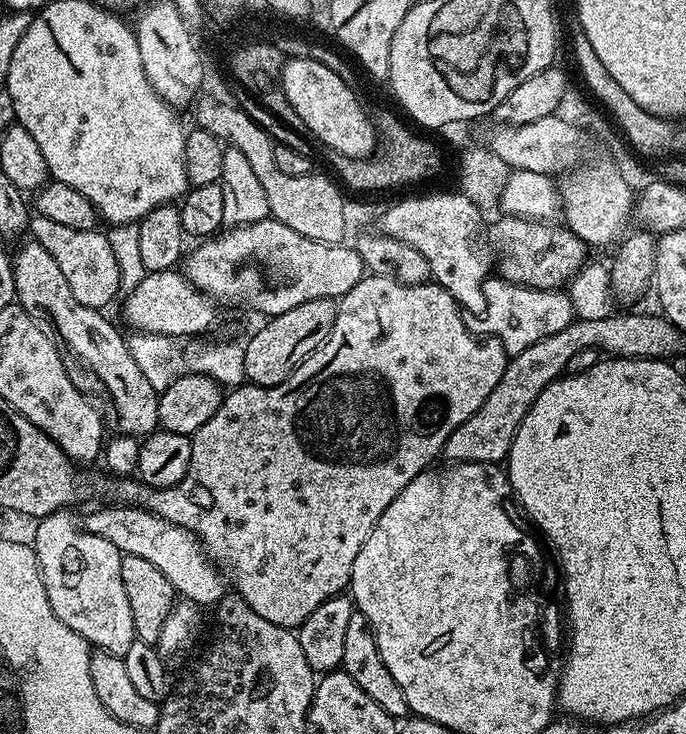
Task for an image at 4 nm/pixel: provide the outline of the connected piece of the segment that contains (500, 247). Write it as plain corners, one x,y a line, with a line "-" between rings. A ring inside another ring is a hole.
505,215
503,219
492,228
492,244
496,247
499,275
512,284
534,290
560,290
574,279
589,259
589,246
566,226
556,222
524,220
520,216

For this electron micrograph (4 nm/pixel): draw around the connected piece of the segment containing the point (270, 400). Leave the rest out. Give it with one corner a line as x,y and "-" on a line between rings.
365,274
345,296
339,297
336,306
336,317
334,318
334,330
330,330
330,338
326,338
326,342
322,342
322,346
318,346
318,350
314,350
314,354
310,354
303,360
281,384
263,388
257,384
245,382
241,384
240,387
231,389
231,391
225,395
223,402
218,406
218,410
214,410
214,418
210,418
210,422
206,422
206,426
202,426
197,432
193,432
191,435
192,449
190,450
190,466
186,470
182,482
178,482
172,488
150,488
147,484
141,484
135,479
124,478
119,481
120,485
117,486
116,492
121,496
119,499
123,501
125,505
135,505
148,509
149,512
153,512
155,515
168,519
170,522
176,523
178,526
193,532
200,540
200,543
202,543
205,552
207,552
211,559
226,573
227,579
231,581
231,583
232,580
236,583
236,588
234,588
235,595
241,596
254,610
254,614
262,614
262,618
266,618
266,622
274,622
274,626
282,626
283,628
291,628
293,630
299,629
300,624
306,622
306,618
310,618
310,614
314,614
314,610
318,610
318,606
322,606
322,602
326,602
330,598
341,595
341,593
351,585
354,558
358,558
358,550
362,550
366,538
370,538
370,530
374,530
378,518
382,518
382,510
386,510
386,506
390,506
394,502
394,498
398,498
398,494
402,494
402,490
406,490
406,486
419,472
425,471
425,469
431,465
428,463
430,463
436,455
439,457
441,453
443,453
444,443
450,438
454,430
462,426
462,424
474,415
478,408
486,402
487,398
490,397
491,391
494,390
499,379
502,378
509,359
508,351
500,345
500,341
491,338
477,339
460,305
457,304
455,298
452,297
442,285
435,282
406,285
400,284
399,281
394,280
392,277

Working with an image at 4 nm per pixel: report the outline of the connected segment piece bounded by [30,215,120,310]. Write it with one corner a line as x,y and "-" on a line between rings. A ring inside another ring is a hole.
33,215
30,221
30,236
58,262
74,298
78,298
82,306
104,310
107,309
107,304
118,296
120,292
118,261
114,258
110,242
103,231
73,230
72,227
62,226
50,218

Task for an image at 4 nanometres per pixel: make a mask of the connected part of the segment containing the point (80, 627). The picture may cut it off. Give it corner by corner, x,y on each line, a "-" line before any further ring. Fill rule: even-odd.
40,532
34,541
36,561
40,563
40,575
44,577
46,594
54,614
70,630
74,630
83,640
88,641
93,649
109,652
124,657
126,650
136,640
134,614
130,614
130,602
126,598
126,586
122,586
122,555
113,543
96,534
79,534
80,536
51,536

